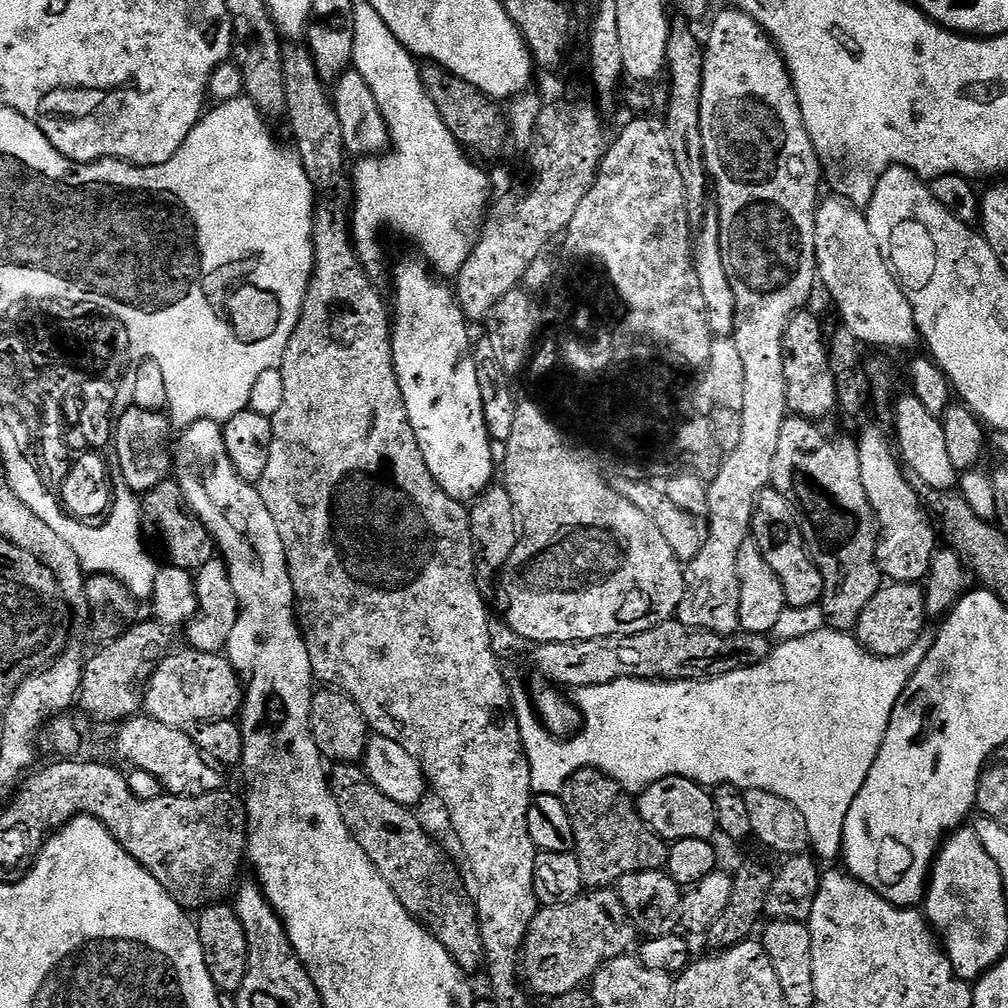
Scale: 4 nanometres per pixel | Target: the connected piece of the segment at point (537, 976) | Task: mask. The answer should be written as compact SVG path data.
M588 890L574 902L557 908L541 907L536 913L522 949L522 976L528 979L529 989L532 987L547 998L575 992L591 981L601 964L629 951L628 932L616 924L621 913L608 912L608 894L604 890Z

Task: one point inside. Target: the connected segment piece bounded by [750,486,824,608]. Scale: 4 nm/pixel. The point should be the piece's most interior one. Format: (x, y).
(775, 526)

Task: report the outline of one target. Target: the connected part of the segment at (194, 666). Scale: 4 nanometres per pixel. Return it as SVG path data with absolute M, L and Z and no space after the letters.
M173 651L161 660L144 689L143 711L158 722L166 722L166 726L185 730L212 720L233 719L232 699L236 696L236 684L232 681L233 673L224 672L225 657L214 652L188 651Z

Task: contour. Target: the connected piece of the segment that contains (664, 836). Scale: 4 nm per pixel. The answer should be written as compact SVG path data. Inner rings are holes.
M667 776L639 793L634 812L644 827L655 832L661 841L675 842L686 838L712 840L718 832L718 824L716 828L716 804L708 792L711 791L705 785L695 784L681 776Z

